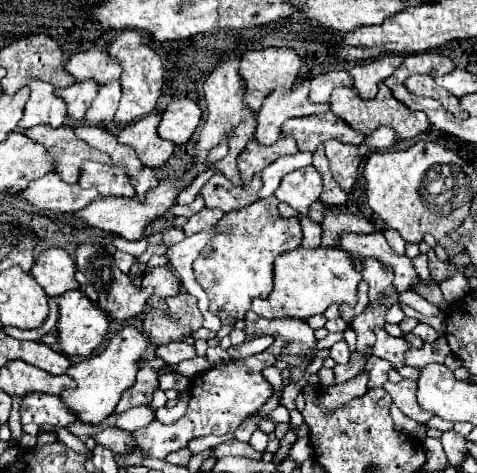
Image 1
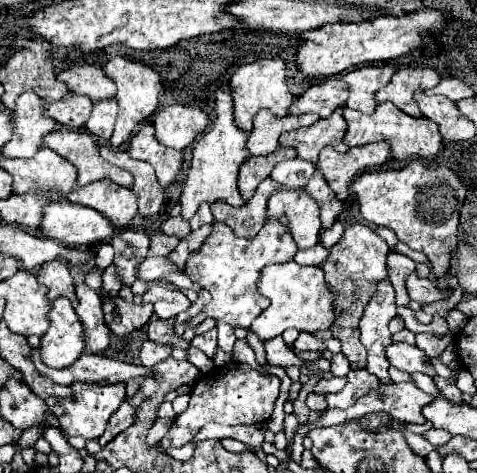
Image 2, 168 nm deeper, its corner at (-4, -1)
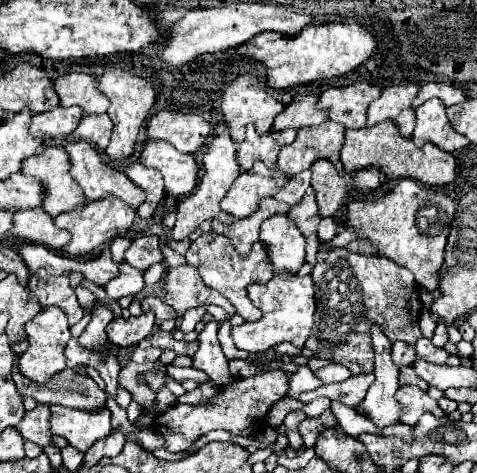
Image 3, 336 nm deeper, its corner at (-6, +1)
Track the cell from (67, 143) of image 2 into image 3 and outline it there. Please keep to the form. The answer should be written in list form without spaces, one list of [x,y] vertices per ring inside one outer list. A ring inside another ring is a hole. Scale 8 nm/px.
[[[69,141],[69,143],[65,143],[63,149],[65,149],[65,153],[67,153],[69,159],[71,159],[71,175],[73,175],[73,177],[77,179],[77,183],[83,187],[87,199],[95,201],[95,199],[101,199],[101,197],[105,197],[105,195],[117,195],[119,199],[123,199],[125,203],[129,203],[133,209],[137,209],[139,203],[143,203],[143,197],[145,197],[143,189],[137,187],[123,171],[113,169],[109,163],[105,163],[105,161],[101,159],[99,151],[97,151],[91,143],[87,143],[87,141]]]

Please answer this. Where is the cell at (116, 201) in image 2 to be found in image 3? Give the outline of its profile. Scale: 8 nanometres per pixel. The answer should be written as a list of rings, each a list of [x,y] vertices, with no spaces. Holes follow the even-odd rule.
[[[107,195],[97,201],[85,201],[81,207],[57,215],[55,217],[57,227],[69,229],[73,235],[71,243],[67,247],[63,247],[63,253],[65,255],[87,255],[87,253],[95,251],[99,245],[111,241],[113,237],[125,235],[133,223],[133,217],[135,217],[135,209],[131,209],[131,205],[123,203],[115,195]]]

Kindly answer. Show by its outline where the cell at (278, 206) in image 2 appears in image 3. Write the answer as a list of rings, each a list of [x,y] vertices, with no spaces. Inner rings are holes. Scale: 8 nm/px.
[[[271,215],[261,225],[259,241],[271,251],[271,263],[275,263],[275,275],[297,273],[305,261],[307,241],[289,215]]]

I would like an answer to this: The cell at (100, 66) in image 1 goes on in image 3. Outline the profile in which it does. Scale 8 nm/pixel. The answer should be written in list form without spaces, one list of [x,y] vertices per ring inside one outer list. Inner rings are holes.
[[[67,73],[55,79],[55,91],[61,105],[79,105],[85,115],[105,113],[109,99],[99,91],[97,81],[89,73]]]

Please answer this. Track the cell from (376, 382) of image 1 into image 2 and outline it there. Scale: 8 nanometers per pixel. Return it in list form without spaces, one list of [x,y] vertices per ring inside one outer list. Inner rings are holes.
[[[357,369],[357,371],[349,371],[347,375],[347,385],[339,391],[339,393],[327,393],[327,403],[329,407],[339,407],[339,409],[347,409],[351,405],[355,405],[355,401],[359,397],[363,397],[369,389],[379,387],[379,379],[373,377],[367,369]]]

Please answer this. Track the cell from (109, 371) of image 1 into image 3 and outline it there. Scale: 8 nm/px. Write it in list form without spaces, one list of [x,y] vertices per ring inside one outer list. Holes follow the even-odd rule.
[[[51,405],[51,433],[65,437],[75,449],[87,451],[97,439],[111,433],[111,411],[107,407],[83,411]]]

